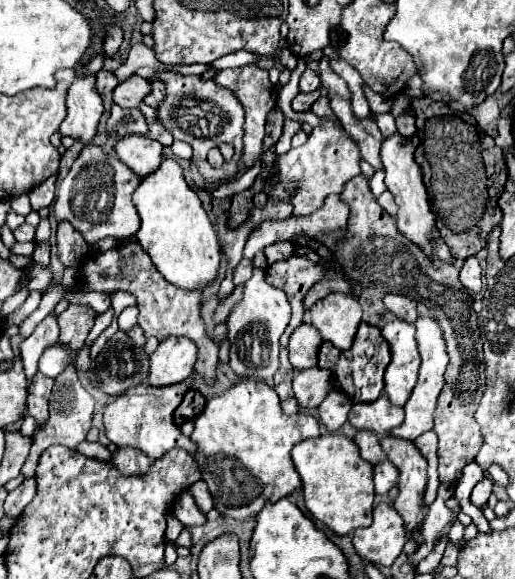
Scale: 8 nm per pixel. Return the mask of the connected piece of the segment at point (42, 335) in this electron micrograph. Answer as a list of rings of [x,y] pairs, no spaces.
[[[47,315],[37,325],[37,329],[19,345],[19,357],[23,361],[27,381],[31,381],[31,377],[37,373],[37,361],[39,361],[39,357],[43,355],[43,351],[47,347],[51,347],[51,343],[57,343],[57,337],[59,337],[57,319],[53,315]]]

